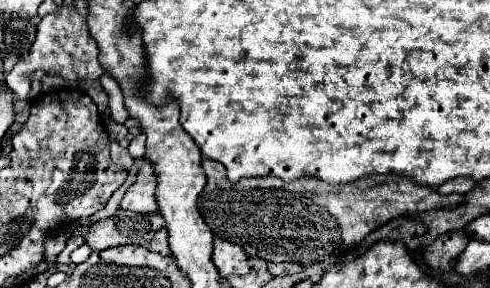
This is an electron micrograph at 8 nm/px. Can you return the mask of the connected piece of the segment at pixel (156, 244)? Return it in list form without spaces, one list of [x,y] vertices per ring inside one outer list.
[[[165,228],[157,230],[157,234],[153,236],[153,240],[151,240],[151,244],[149,244],[149,250],[151,250],[151,252],[159,252],[159,254],[163,254],[163,256],[169,256],[169,254],[171,254],[169,244],[167,244],[167,230],[165,230]]]

